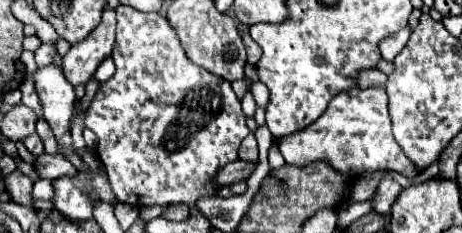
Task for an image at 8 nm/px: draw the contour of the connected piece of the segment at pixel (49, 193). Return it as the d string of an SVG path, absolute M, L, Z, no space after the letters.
M41 179L33 185L33 197L43 199L43 201L51 201L51 197L55 197L55 189L51 189L51 183L47 179Z

